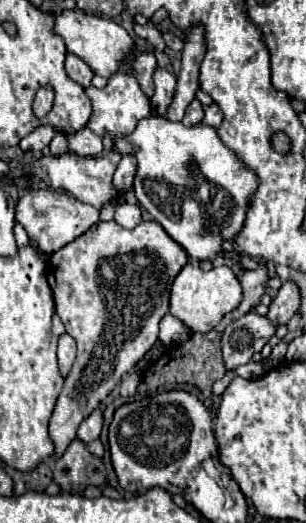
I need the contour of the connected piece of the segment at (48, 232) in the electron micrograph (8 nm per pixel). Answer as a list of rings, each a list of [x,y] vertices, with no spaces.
[[[46,188],[46,190],[29,190],[20,198],[16,206],[16,220],[24,226],[30,240],[40,250],[52,254],[62,246],[66,246],[68,242],[72,242],[74,238],[78,238],[80,234],[84,234],[90,226],[94,226],[94,222],[100,222],[100,214],[94,206],[80,202],[70,194]]]

